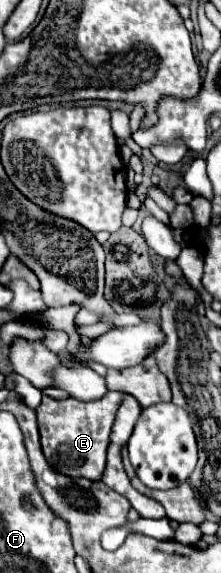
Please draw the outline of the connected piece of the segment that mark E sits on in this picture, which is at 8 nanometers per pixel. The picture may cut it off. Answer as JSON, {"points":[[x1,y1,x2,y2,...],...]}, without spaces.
{"points":[[107,392,101,400,93,402,81,402,75,398,55,400,51,396,43,396,35,412,39,422,39,434,43,440,41,446,47,462,65,476,85,476,89,480,99,480,105,466,105,452,109,444,111,426,117,408,125,396,125,392]]}

